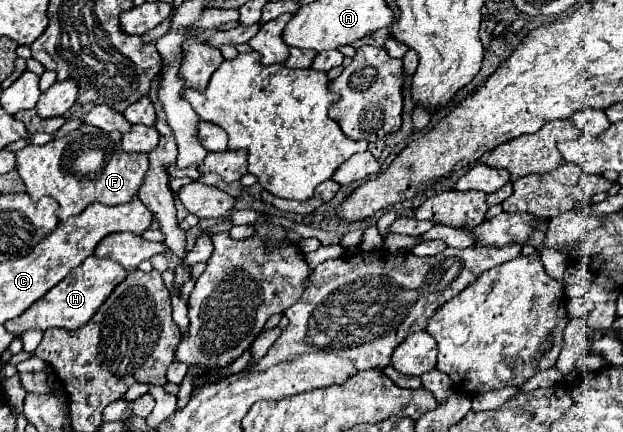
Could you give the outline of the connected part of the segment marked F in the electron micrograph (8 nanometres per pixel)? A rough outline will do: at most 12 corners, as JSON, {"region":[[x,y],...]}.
{"region":[[92,125],[16,151],[32,199],[60,221],[128,203],[148,157]]}

